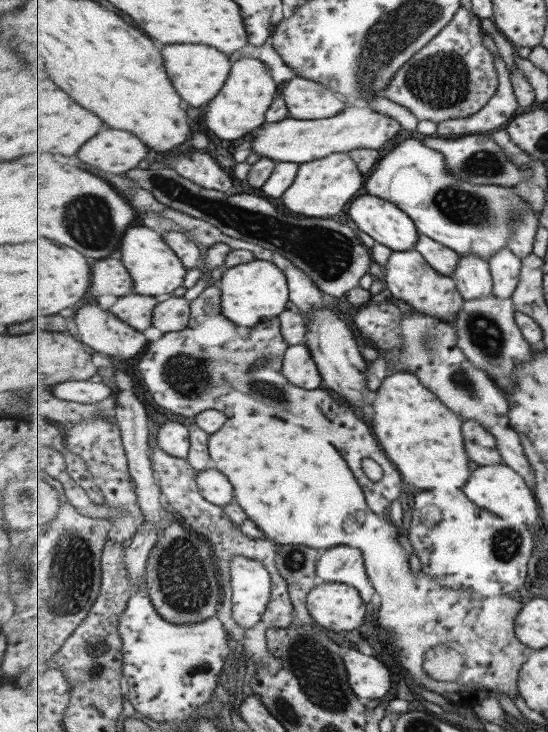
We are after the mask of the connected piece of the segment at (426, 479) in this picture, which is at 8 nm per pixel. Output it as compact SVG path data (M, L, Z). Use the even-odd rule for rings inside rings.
M407 370L389 375L377 390L377 398L371 405L375 408L372 429L389 458L399 466L405 482L425 490L439 484L457 488L465 486L471 476L469 455L463 444L466 419L451 410L418 376Z

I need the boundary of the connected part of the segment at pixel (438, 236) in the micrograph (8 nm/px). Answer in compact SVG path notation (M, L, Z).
M415 138L403 140L383 156L383 160L375 165L371 173L366 174L364 193L390 200L400 206L414 220L421 235L430 236L461 255L477 255L489 260L499 250L508 247L515 222L525 216L530 206L513 187L475 184L455 178L446 163L443 153L427 147L423 142Z

